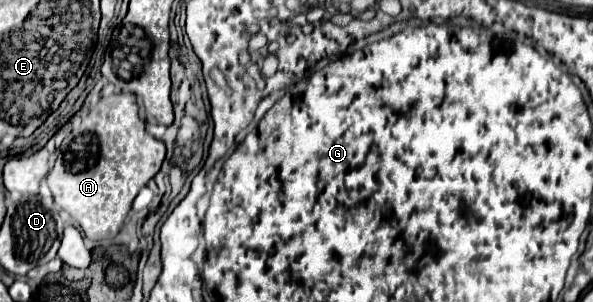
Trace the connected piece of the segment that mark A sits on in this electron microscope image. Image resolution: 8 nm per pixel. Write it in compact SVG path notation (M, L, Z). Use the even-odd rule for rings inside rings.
M113 94L107 98L101 98L95 110L91 110L81 120L81 124L73 128L69 136L63 140L55 166L47 174L47 184L53 192L55 202L79 222L87 238L91 240L115 238L123 226L127 212L131 210L133 198L159 172L163 158L165 158L165 144L161 140L155 140L147 132L145 122L139 118L139 106L137 106L135 96L133 94Z

